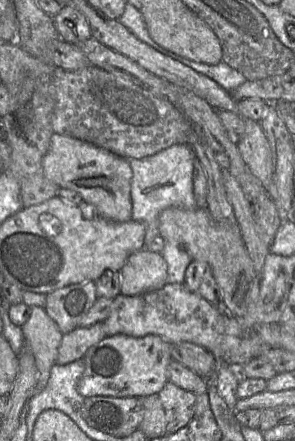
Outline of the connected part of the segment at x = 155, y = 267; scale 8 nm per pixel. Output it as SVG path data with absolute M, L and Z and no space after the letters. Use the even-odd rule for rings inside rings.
M146 248L131 254L119 273L121 295L134 296L159 290L168 283L168 266L163 256Z

